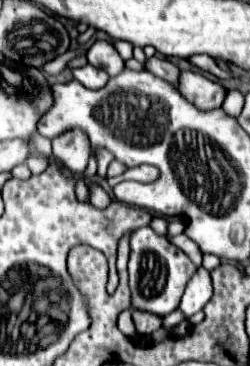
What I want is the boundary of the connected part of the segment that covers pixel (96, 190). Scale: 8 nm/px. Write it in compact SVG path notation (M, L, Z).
M97 182L91 183L88 188L90 190L89 202L94 208L102 208L111 203L112 199Z

